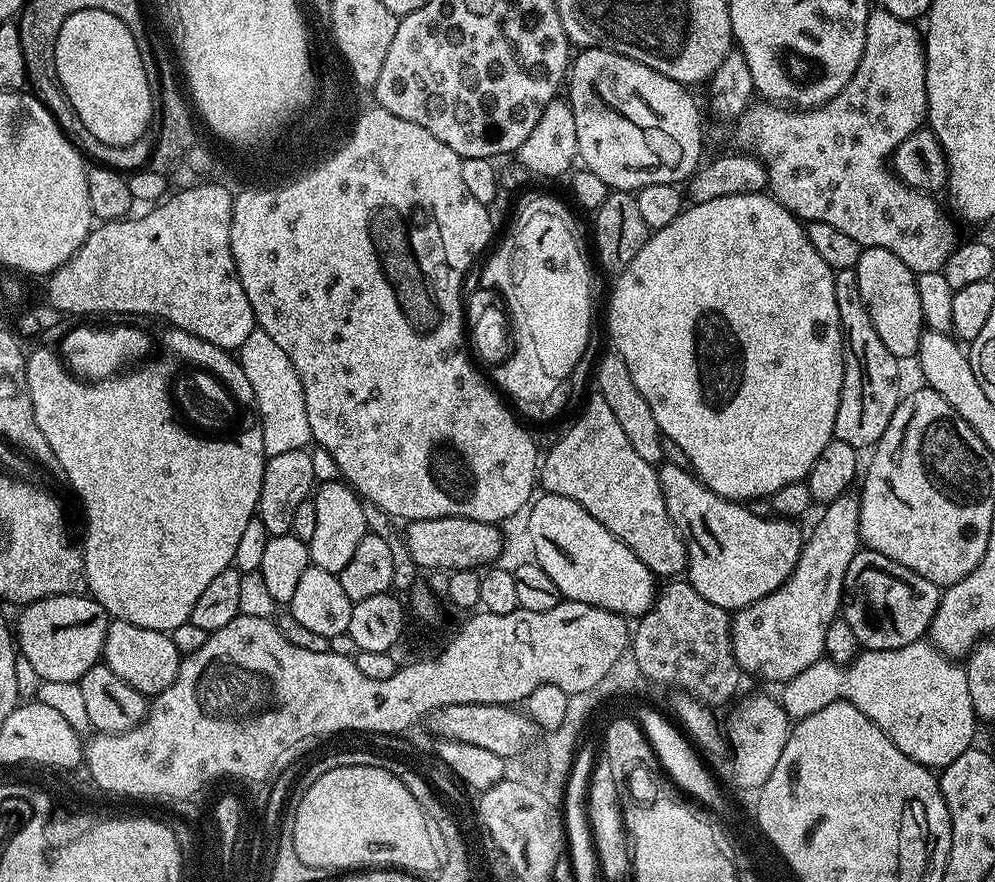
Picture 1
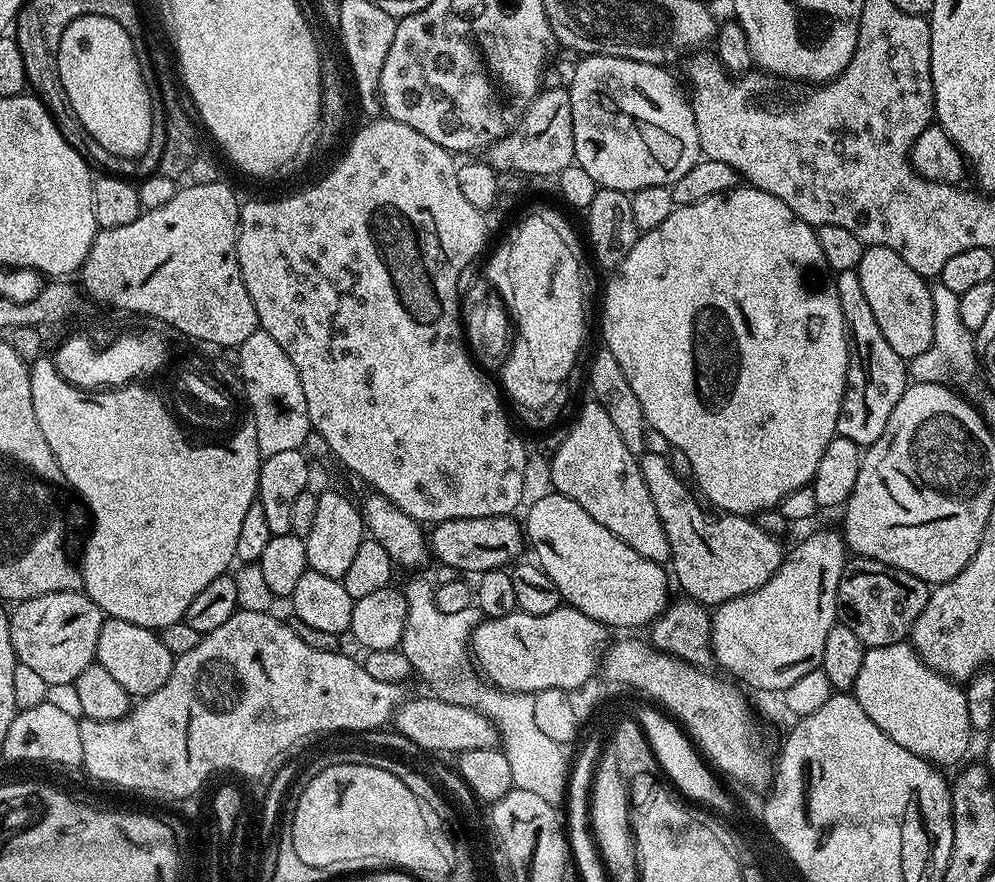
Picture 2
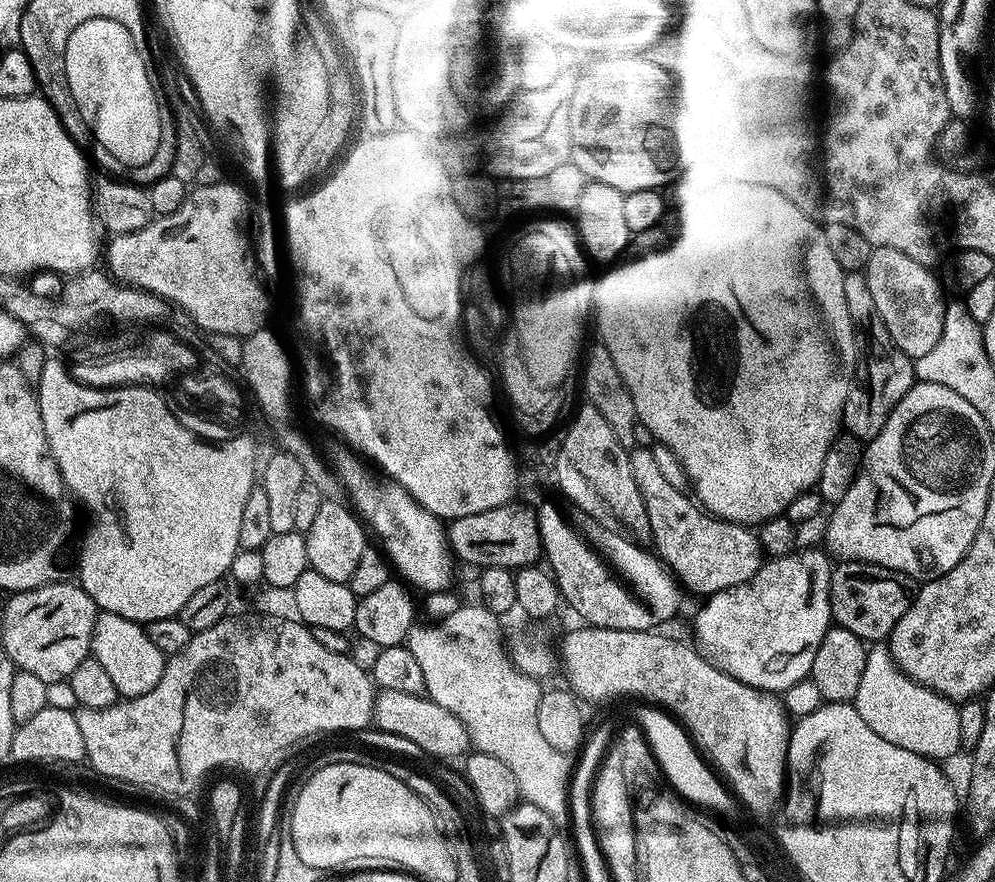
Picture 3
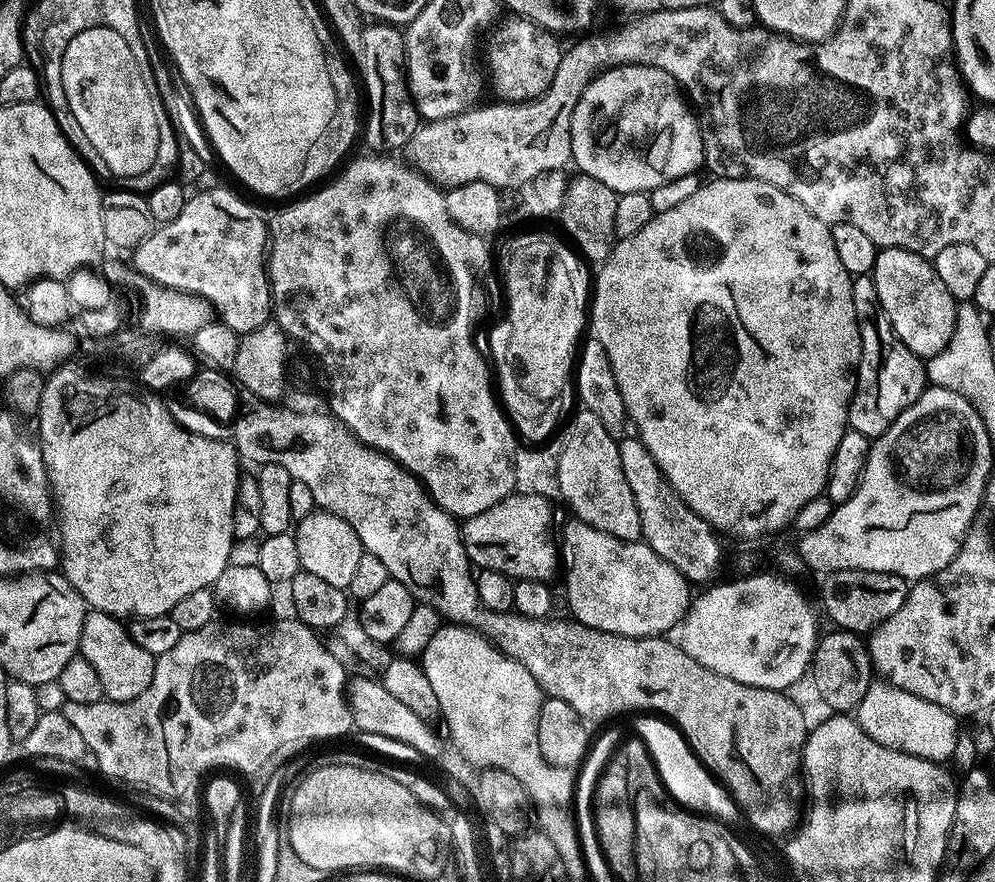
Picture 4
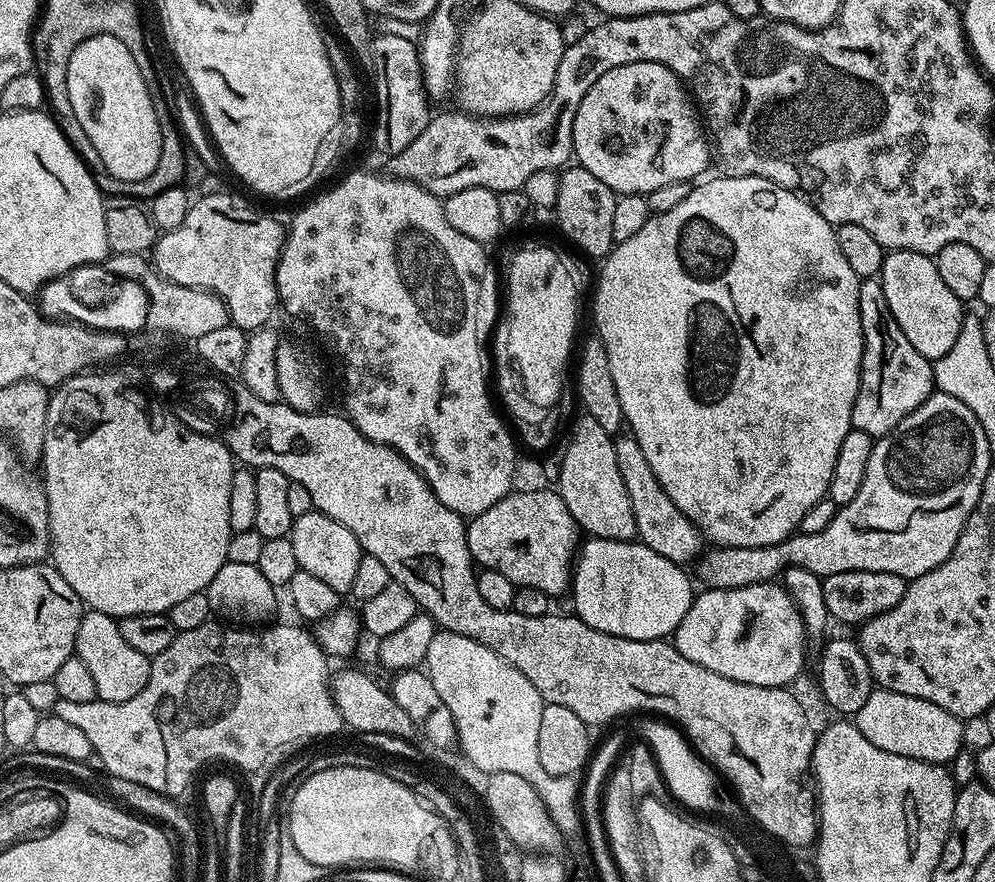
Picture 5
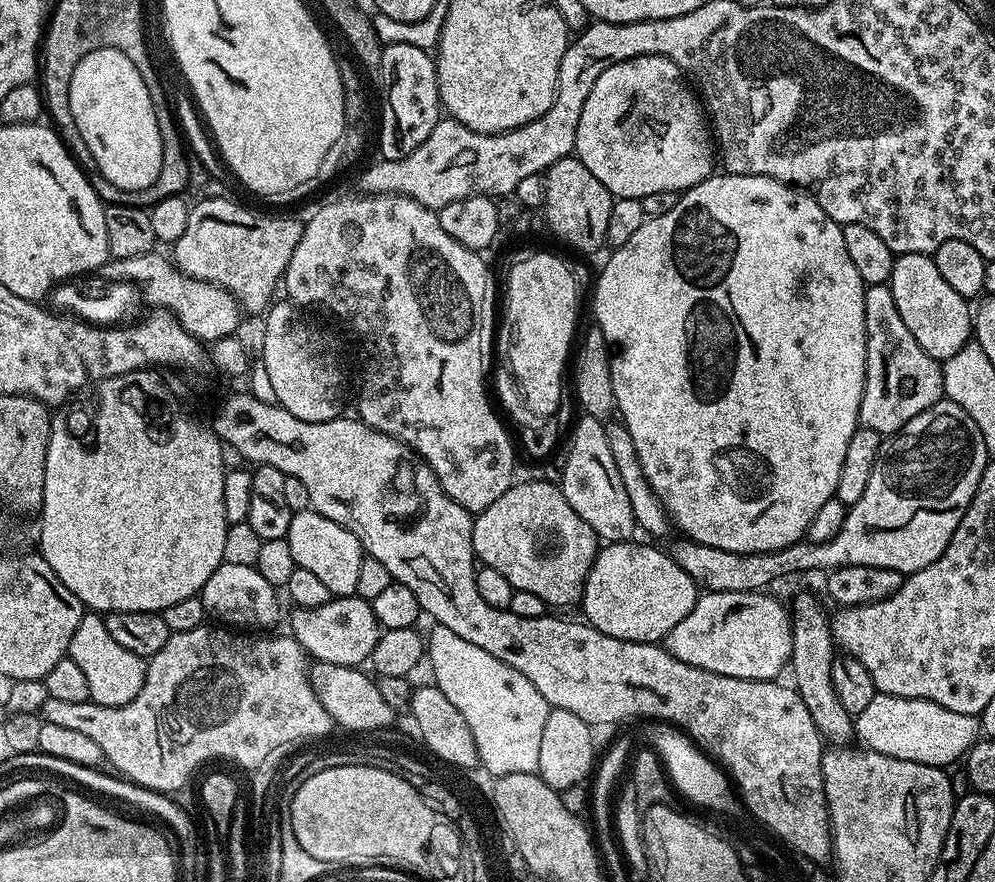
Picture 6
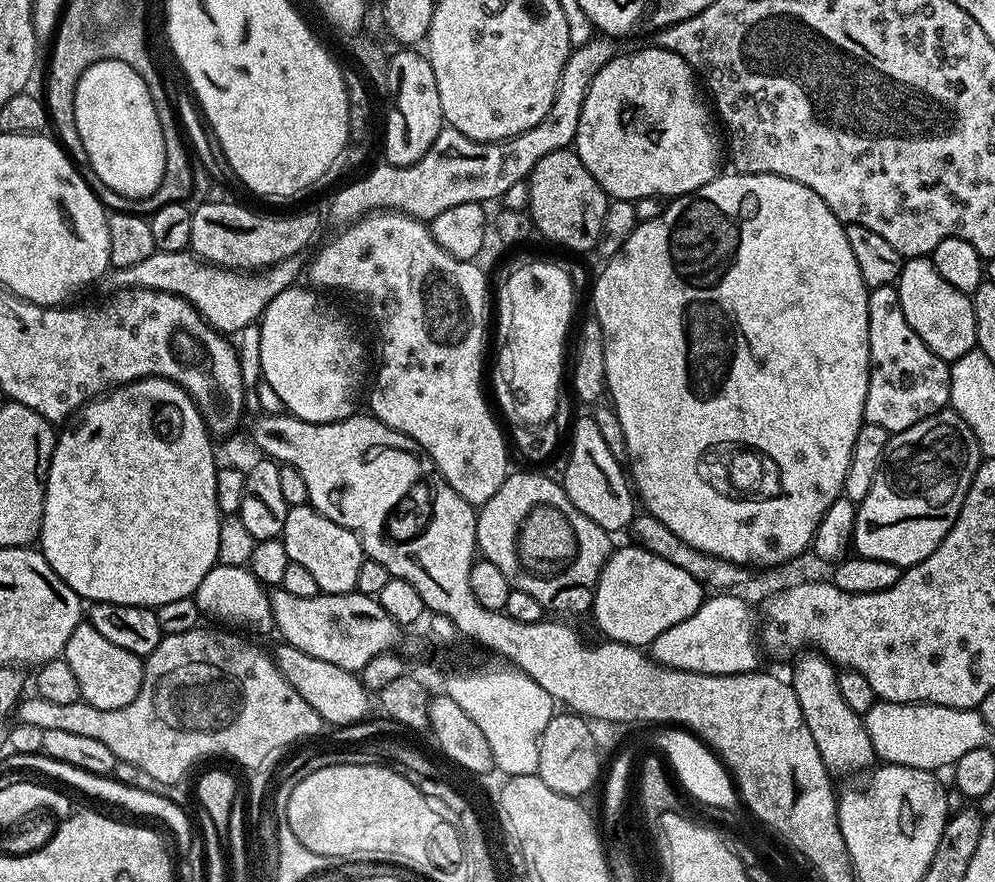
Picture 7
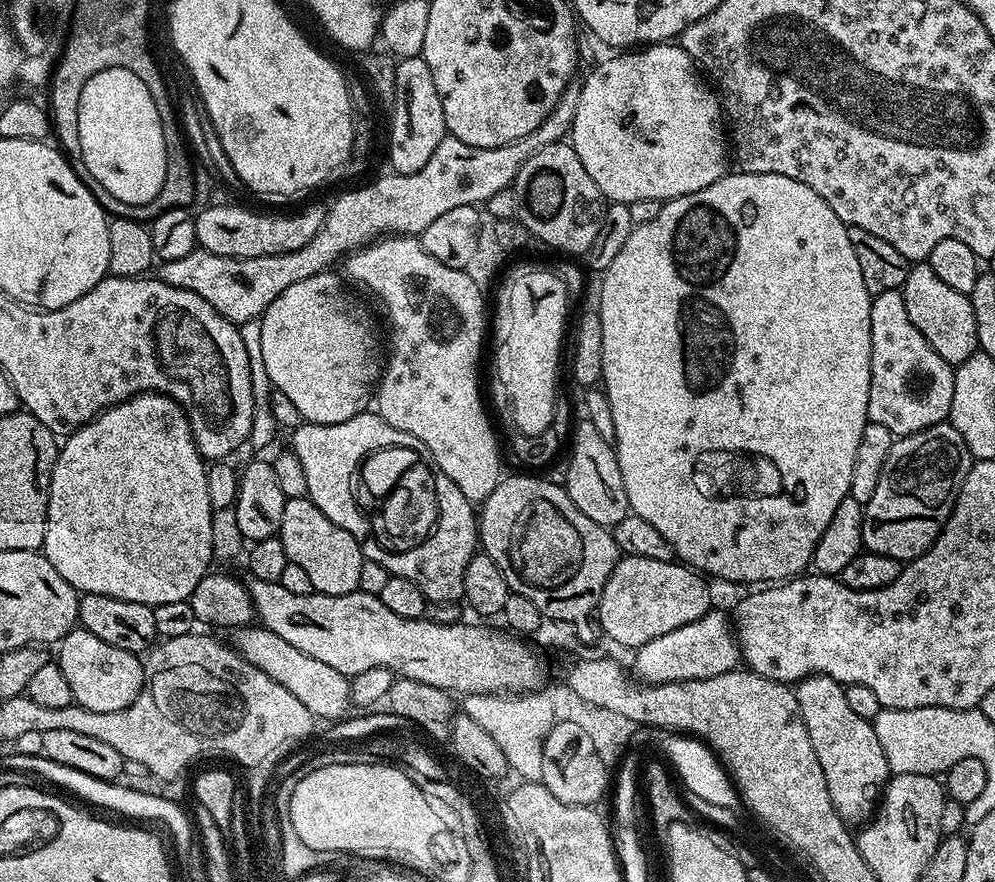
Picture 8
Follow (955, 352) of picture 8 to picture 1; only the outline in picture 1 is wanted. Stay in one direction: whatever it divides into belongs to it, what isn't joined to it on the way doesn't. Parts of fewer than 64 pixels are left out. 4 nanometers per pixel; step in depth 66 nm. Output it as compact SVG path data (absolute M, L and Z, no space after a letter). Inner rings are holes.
M881 248L863 249L855 270L858 274L858 294L862 294L870 322L884 343L884 351L898 358L915 357L919 350L920 336L926 329L922 302L918 298L917 273L911 272L906 262L898 258L898 254L890 254L890 250Z

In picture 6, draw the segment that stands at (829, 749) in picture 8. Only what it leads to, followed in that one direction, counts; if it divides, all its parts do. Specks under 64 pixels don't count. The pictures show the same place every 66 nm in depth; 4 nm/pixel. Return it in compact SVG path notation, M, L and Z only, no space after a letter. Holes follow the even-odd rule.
M800 592L793 598L792 604L790 600L790 615L792 618L791 683L802 698L802 702L806 702L806 710L810 710L810 718L814 718L814 726L818 726L821 737L829 741L832 739L832 742L851 741L854 736L854 717L843 708L830 675L830 666L833 665L837 653L834 651L829 613L824 613L824 608L814 593Z

